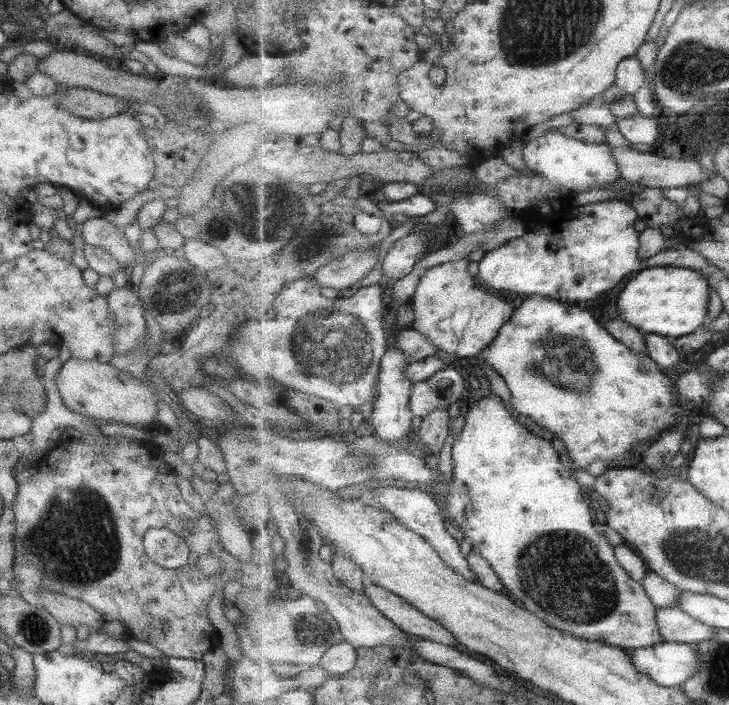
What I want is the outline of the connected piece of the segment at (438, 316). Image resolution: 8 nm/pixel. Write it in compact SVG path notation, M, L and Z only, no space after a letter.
M470 258L458 262L446 262L426 272L422 278L416 294L411 303L414 308L415 320L412 328L418 329L438 345L438 350L454 353L458 358L470 358L482 356L486 348L494 344L494 340L500 336L502 328L506 326L514 314L510 314L510 306L506 300L494 298L494 294L484 290L484 284L476 276L468 272Z

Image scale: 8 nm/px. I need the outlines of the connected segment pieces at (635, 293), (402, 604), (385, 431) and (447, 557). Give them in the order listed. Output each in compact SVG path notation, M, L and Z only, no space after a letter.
M662 265L640 272L621 291L617 314L644 332L680 338L707 325L710 306L709 278L696 269Z
M374 585L368 586L365 592L373 600L375 606L402 627L403 631L452 647L456 647L456 644L459 643L456 635L450 632L450 629L447 629L440 621L426 616L408 600L394 593L392 589Z
M393 344L386 357L383 359L383 367L379 374L379 398L375 402L375 408L372 416L372 423L378 437L394 445L406 441L412 433L412 424L414 424L414 411L410 405L410 398L413 398L414 381L408 379L408 366L412 365L411 356L398 349L397 344Z
M379 486L371 492L374 495L374 501L380 503L382 508L396 515L408 528L414 529L414 532L424 536L438 550L440 557L443 558L450 568L464 576L467 580L479 583L479 577L473 572L469 557L462 554L462 546L456 540L456 536L452 536L448 532L446 518L444 518L436 497L430 491L426 489L399 488L397 486Z

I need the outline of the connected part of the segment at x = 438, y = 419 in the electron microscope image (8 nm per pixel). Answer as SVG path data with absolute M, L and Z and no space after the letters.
M438 409L428 415L420 428L419 443L431 448L433 454L442 454L446 442L450 440L450 430L452 430L452 418L450 412Z

